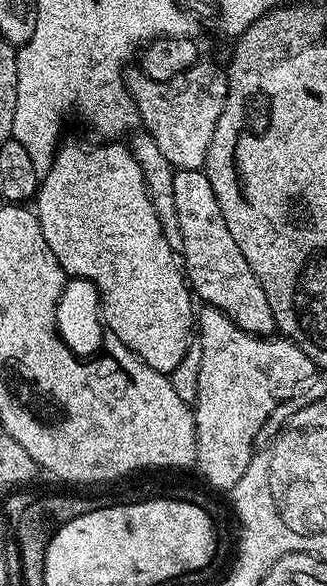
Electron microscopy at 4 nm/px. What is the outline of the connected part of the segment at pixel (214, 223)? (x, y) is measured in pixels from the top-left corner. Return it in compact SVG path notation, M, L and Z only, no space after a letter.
M204 169L177 170L173 175L173 195L175 212L179 216L179 232L183 236L183 248L179 254L183 259L183 273L192 293L198 299L201 297L202 303L211 305L226 314L243 332L256 334L259 338L270 337L277 330L277 321L271 312L271 304L267 304L267 292L263 292L255 272L251 272L251 264L247 264L247 256L239 252L239 244L235 244L235 236L227 232L227 220L223 220L221 209L215 200L215 192L211 188L211 180Z

